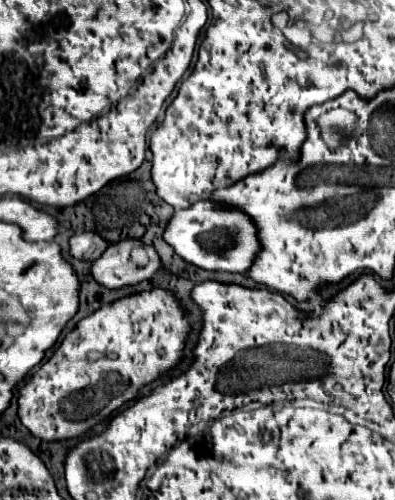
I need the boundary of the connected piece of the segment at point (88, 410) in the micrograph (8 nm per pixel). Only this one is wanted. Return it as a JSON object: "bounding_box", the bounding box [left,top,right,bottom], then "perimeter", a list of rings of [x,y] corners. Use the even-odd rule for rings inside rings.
{"bounding_box":[18,290,190,440],"perimeter":[[[148,290],[128,298],[120,298],[112,304],[100,306],[94,314],[82,318],[72,332],[68,332],[62,344],[54,350],[48,362],[44,362],[18,390],[18,418],[40,440],[68,440],[84,434],[96,422],[106,420],[120,406],[134,400],[138,390],[156,380],[162,372],[174,368],[180,362],[184,340],[190,332],[188,320],[182,308],[176,304],[172,292]]]}

